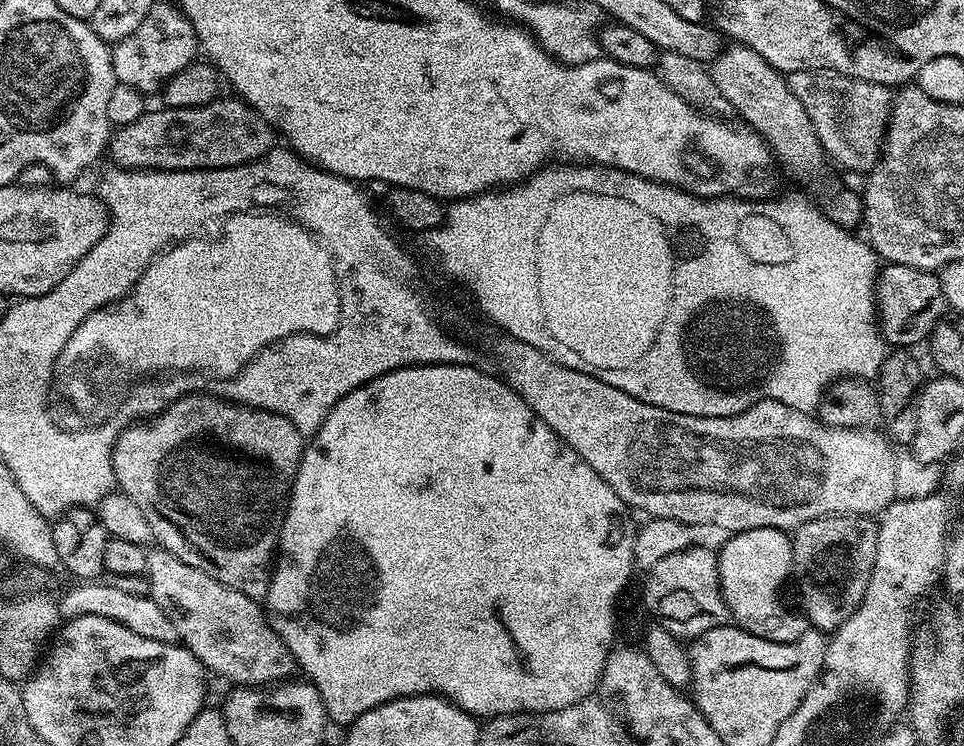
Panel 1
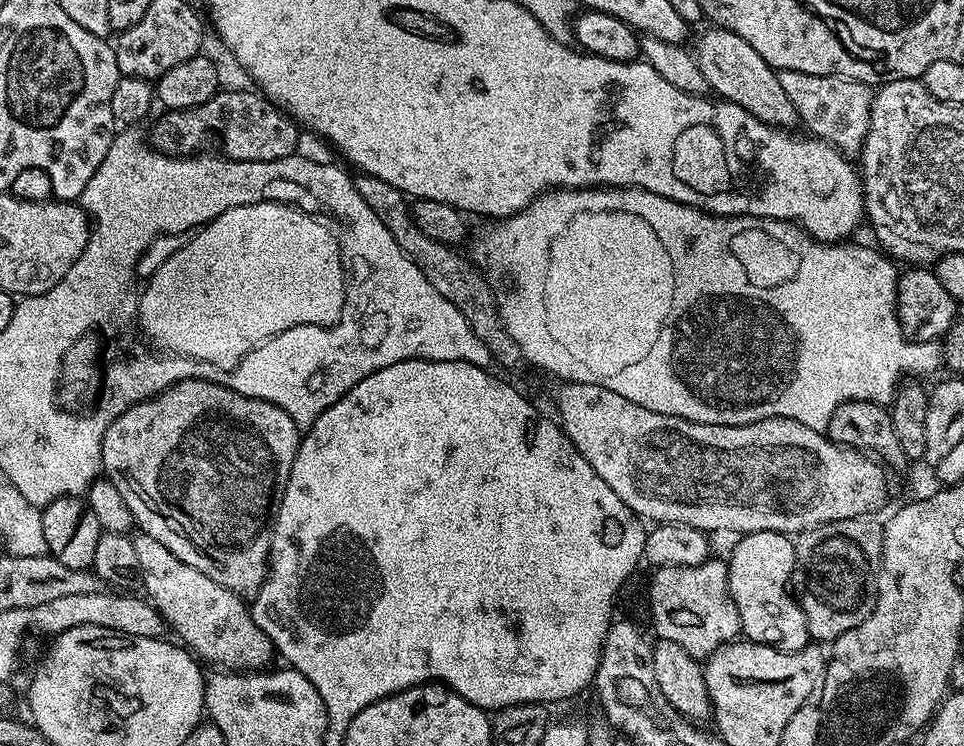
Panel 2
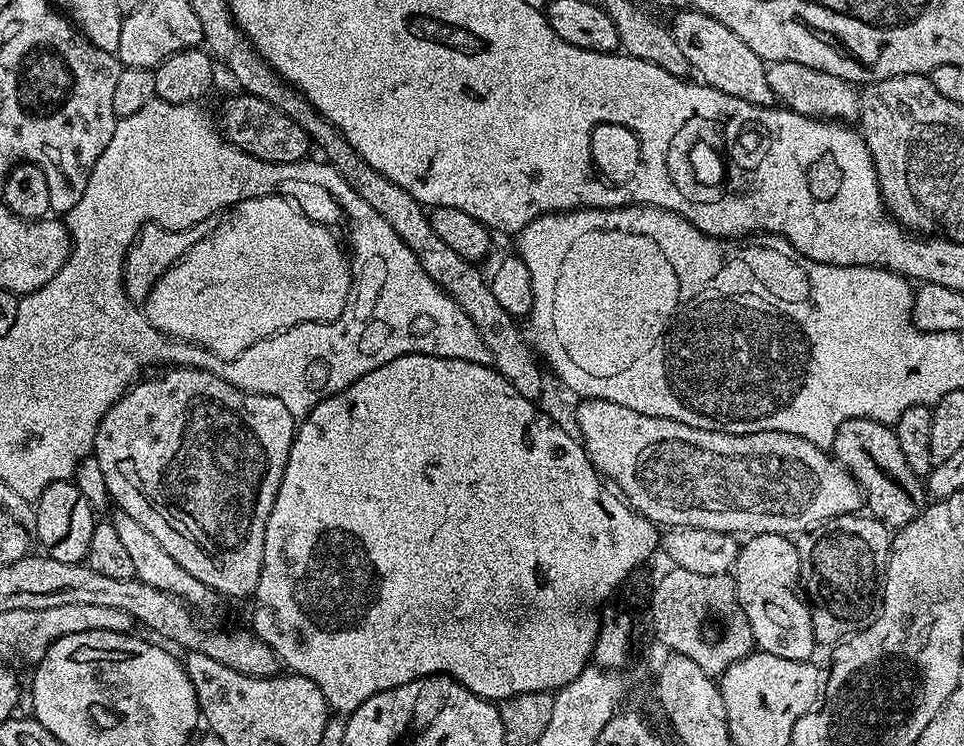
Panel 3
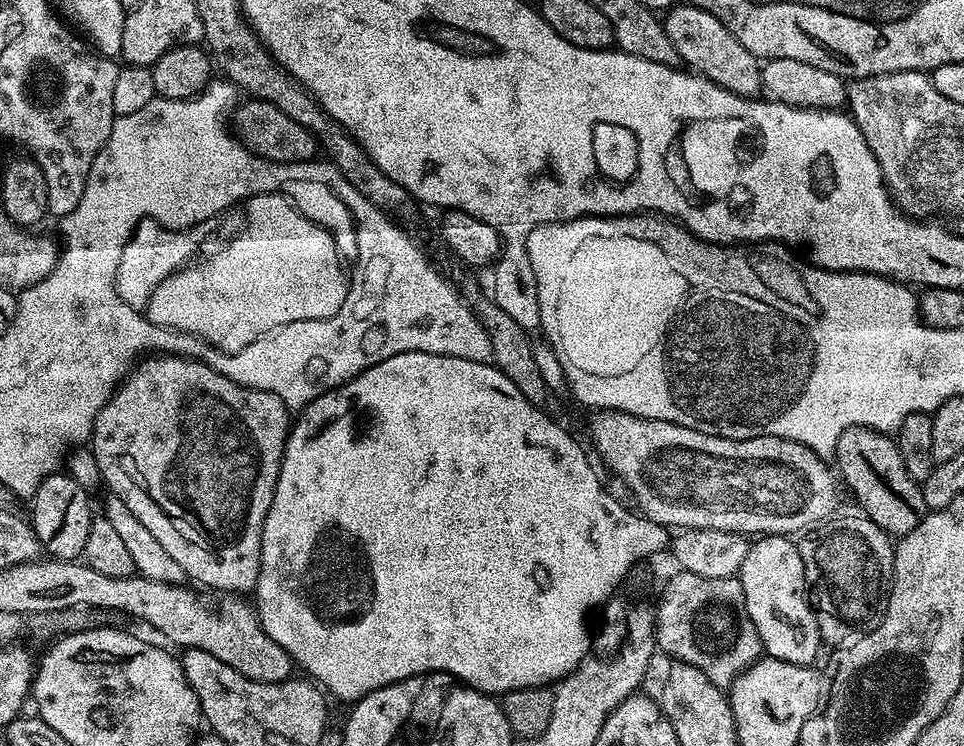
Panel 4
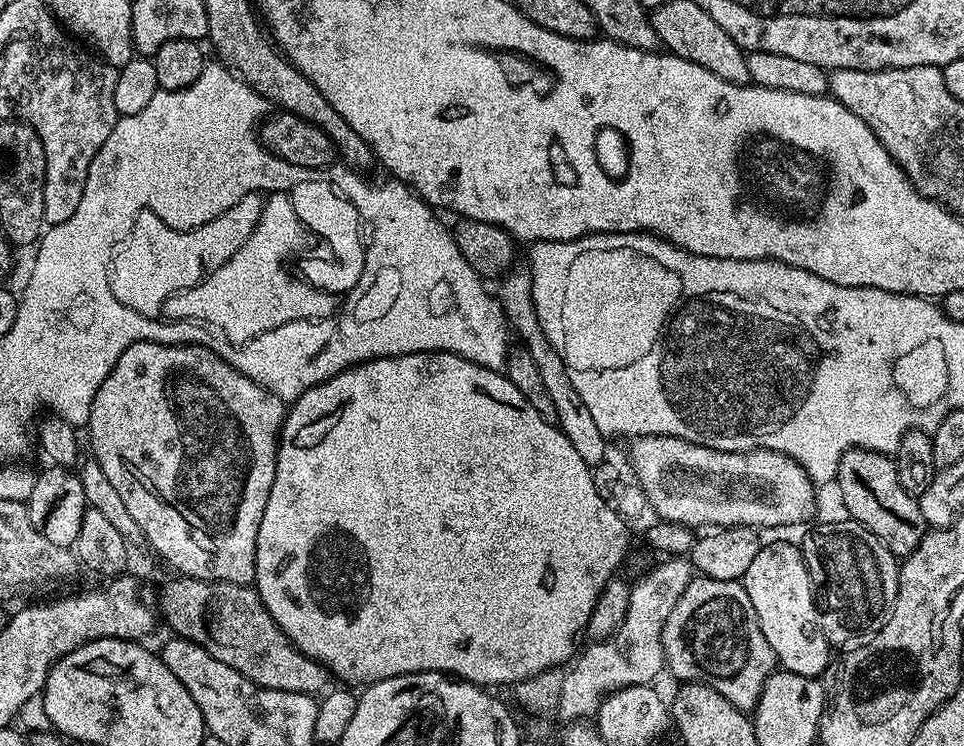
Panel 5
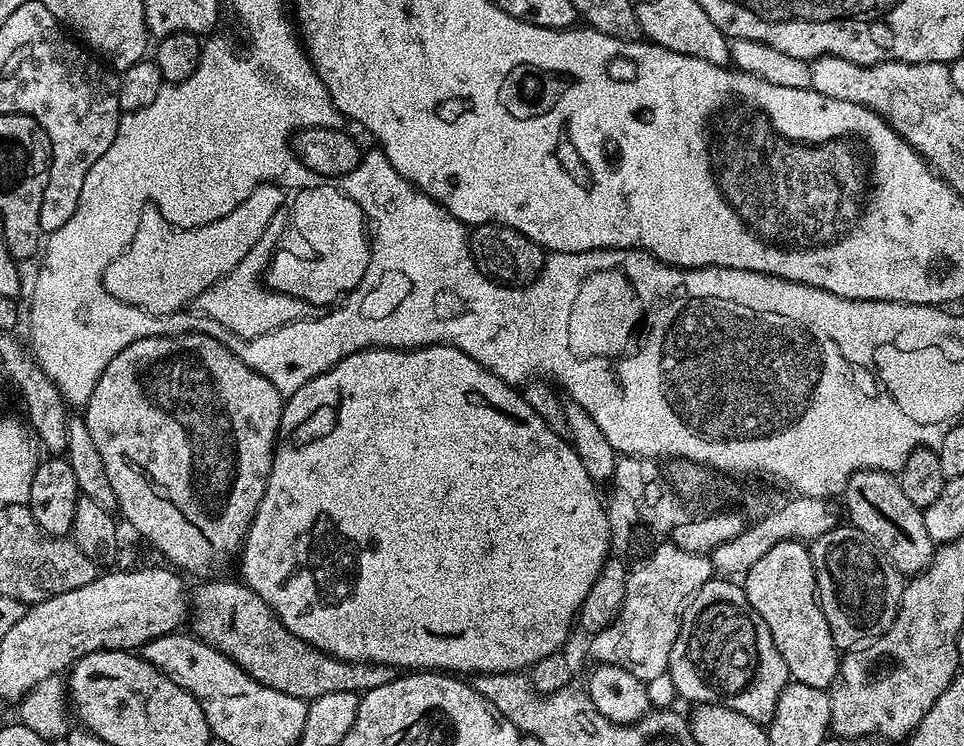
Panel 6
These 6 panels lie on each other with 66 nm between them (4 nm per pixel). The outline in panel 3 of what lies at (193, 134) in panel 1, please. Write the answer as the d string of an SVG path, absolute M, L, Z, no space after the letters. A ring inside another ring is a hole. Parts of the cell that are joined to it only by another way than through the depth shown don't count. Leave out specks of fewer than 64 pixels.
M239 94L232 96L224 104L224 109L218 116L218 128L224 139L228 140L235 148L249 152L254 158L265 160L268 164L299 164L310 149L307 132L294 118L286 118L282 110L270 106L257 96Z

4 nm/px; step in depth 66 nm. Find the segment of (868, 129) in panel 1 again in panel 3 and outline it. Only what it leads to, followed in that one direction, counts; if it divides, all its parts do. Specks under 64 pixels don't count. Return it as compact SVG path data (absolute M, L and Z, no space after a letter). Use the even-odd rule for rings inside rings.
M771 62L766 67L766 82L770 82L773 97L783 107L813 120L852 122L860 114L860 97L848 81L822 70L802 66L799 62Z

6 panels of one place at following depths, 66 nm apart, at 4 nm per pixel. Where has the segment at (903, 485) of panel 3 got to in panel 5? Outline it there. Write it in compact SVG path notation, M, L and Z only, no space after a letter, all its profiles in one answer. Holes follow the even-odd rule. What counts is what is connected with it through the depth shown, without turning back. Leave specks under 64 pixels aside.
M852 448L840 459L835 483L840 484L840 500L851 519L873 532L898 558L910 555L924 537L926 525L920 501L898 482L895 459L868 448Z

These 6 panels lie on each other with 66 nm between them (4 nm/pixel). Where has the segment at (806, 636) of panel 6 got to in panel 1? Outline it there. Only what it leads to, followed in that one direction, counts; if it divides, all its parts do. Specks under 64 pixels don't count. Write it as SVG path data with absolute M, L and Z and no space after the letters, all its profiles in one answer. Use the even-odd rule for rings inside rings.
M759 528L729 535L725 540L728 541L718 548L718 574L722 598L726 602L729 617L734 621L735 627L744 628L758 638L774 642L789 644L802 638L802 634L810 627L807 619L799 611L791 612L780 601L780 587L783 586L787 576L789 579L792 572L792 542L789 533L778 528Z

